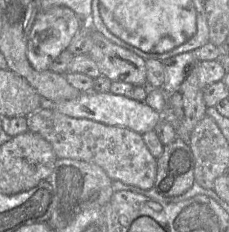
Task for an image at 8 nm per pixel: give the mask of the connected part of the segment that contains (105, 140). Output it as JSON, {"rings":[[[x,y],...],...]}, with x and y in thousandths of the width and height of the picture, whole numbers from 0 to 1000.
{"rings":[[[175,466],[118,500],[122,556],[205,603],[253,685],[306,681],[441,720],[485,776],[515,776],[642,819],[672,806],[686,690],[629,616],[620,578],[563,552],[476,543],[376,513],[323,509],[214,466]]]}

